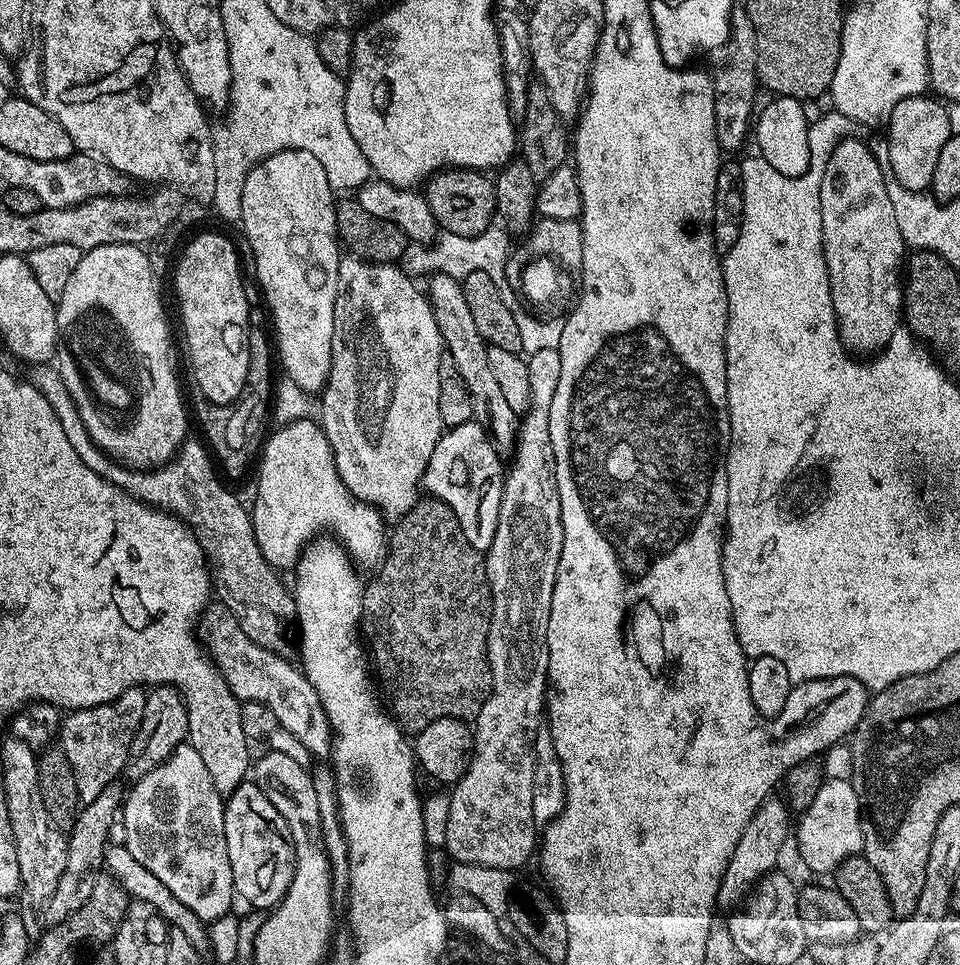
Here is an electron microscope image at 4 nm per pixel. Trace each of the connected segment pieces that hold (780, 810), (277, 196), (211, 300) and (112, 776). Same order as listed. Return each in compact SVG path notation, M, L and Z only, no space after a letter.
M769 798L752 815L750 822L746 822L746 830L742 830L742 838L738 838L738 846L734 846L734 854L726 866L726 874L716 895L717 905L721 909L735 909L755 889L761 878L779 865L776 863L780 860L784 839L790 836L788 816L790 817L790 809L783 799Z
M291 148L285 152L274 154L270 158L261 160L246 174L246 182L242 186L242 218L239 223L244 227L244 236L248 239L248 248L252 251L252 264L256 267L256 280L264 291L264 300L272 311L274 332L274 348L278 353L278 360L284 363L287 379L293 380L306 393L316 394L328 382L330 362L332 361L332 339L334 338L334 302L338 294L338 266L342 259L342 245L336 235L336 205L330 182L326 178L326 170L322 170L322 162L310 154L310 150Z
M204 232L201 236L196 236L188 245L183 245L180 256L174 264L174 274L176 270L176 300L180 303L180 320L184 323L184 340L188 343L188 360L192 363L192 376L196 379L196 388L199 395L212 404L233 404L242 394L244 383L246 382L246 370L248 369L248 292L244 289L244 276L240 273L240 256L236 253L236 248L220 232Z
M137 686L127 688L110 702L95 704L93 708L78 708L63 717L58 744L64 749L70 770L74 770L74 786L78 788L81 805L94 802L98 794L117 783L116 775L125 771L132 739L142 722L142 710L146 710L146 692Z

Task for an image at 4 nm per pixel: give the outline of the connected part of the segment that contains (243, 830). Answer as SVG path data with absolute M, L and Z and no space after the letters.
M245 782L224 801L224 829L235 895L256 908L275 909L286 894L296 869L296 849L282 814L274 810L274 802L262 794L256 783Z

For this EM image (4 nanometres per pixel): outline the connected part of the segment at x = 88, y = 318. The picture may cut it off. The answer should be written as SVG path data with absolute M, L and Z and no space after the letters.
M107 244L89 248L81 255L78 267L74 269L74 274L70 278L70 283L66 285L66 290L62 290L56 306L60 338L56 342L54 360L59 367L62 382L66 382L66 390L70 390L70 398L74 398L74 406L78 406L82 426L86 426L90 438L94 438L94 442L111 459L118 461L119 464L129 464L131 468L137 470L158 468L167 460L171 460L189 435L188 416L190 420L190 412L189 409L188 412L184 409L184 396L180 393L180 380L176 377L176 364L172 361L172 336L168 333L168 316L164 313L163 302L160 301L158 285L160 285L158 279L151 272L148 253L141 245Z

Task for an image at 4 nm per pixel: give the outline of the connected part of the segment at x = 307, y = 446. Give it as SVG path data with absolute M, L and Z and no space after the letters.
M305 418L277 429L273 436L271 433L267 437L263 445L262 455L258 460L260 477L256 480L256 501L250 504L252 530L268 565L276 570L295 569L301 552L321 533L330 530L331 535L343 543L344 551L361 569L362 567L372 568L371 570L379 569L384 562L384 553L388 550L386 528L384 532L385 517L380 515L377 508L362 503L350 494L350 490L346 490L336 469L332 447L323 428L315 419Z

